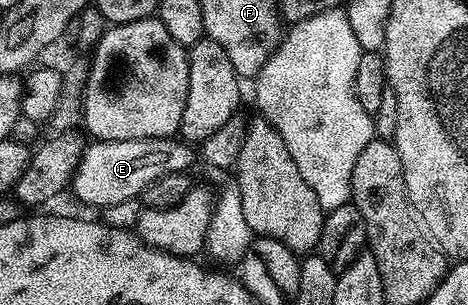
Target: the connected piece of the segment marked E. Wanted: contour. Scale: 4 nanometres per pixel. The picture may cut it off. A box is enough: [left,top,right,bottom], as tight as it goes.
[70,138,193,209]

